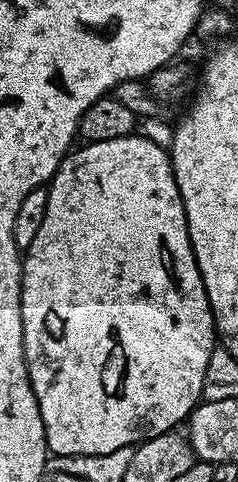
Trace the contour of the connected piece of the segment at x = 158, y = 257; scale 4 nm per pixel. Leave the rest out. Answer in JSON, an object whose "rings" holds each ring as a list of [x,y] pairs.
{"rings":[[[141,133],[116,137],[112,141],[87,142],[83,151],[74,149],[62,160],[61,167],[48,184],[48,209],[44,213],[44,221],[40,225],[40,233],[32,237],[32,245],[25,248],[22,261],[22,324],[24,325],[24,345],[26,349],[26,362],[30,364],[30,384],[36,393],[40,405],[40,415],[46,426],[46,446],[55,456],[60,455],[107,455],[116,453],[116,449],[124,449],[127,445],[137,445],[147,439],[155,439],[161,435],[169,435],[175,430],[177,423],[185,424],[191,411],[202,399],[202,386],[204,385],[204,369],[208,369],[208,357],[212,357],[212,349],[216,346],[216,328],[214,325],[214,311],[210,308],[206,286],[194,256],[194,247],[190,243],[190,234],[186,224],[186,210],[180,197],[180,189],[176,185],[174,167],[170,164],[170,152],[154,139],[145,139]]]}

